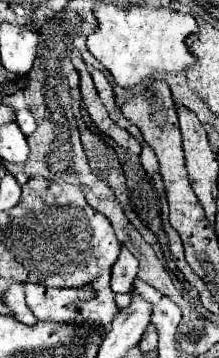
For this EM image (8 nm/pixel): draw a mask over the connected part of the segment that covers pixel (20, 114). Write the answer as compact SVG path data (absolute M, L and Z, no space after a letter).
M29 109L17 111L17 125L21 127L21 131L23 131L25 135L31 135L31 133L37 129L37 123L35 123L33 115L29 113Z

